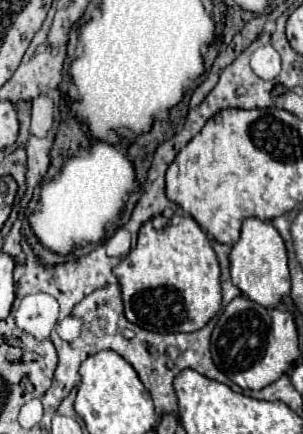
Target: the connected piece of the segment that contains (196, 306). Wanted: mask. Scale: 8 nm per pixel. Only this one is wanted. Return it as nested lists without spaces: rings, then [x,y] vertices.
[[[172,216],[162,232],[146,222],[138,232],[136,248],[114,268],[114,274],[122,288],[126,318],[152,332],[196,332],[222,306],[218,258],[192,216]]]

